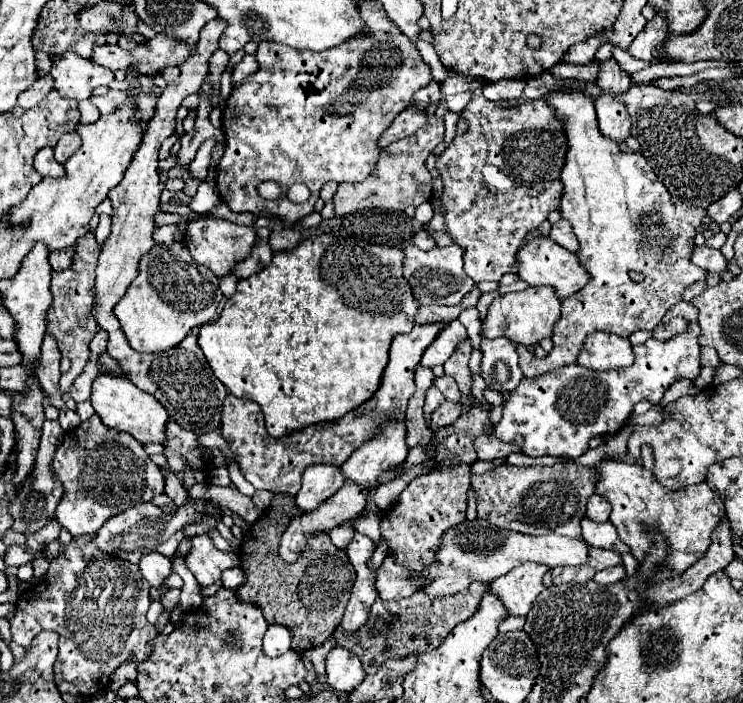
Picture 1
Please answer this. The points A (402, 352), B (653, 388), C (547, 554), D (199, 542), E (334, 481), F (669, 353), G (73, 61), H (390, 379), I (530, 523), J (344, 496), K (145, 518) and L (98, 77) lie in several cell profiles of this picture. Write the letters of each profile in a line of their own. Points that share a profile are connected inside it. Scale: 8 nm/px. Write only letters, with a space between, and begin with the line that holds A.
A H
B F
C
D
E
G L
I
J
K

